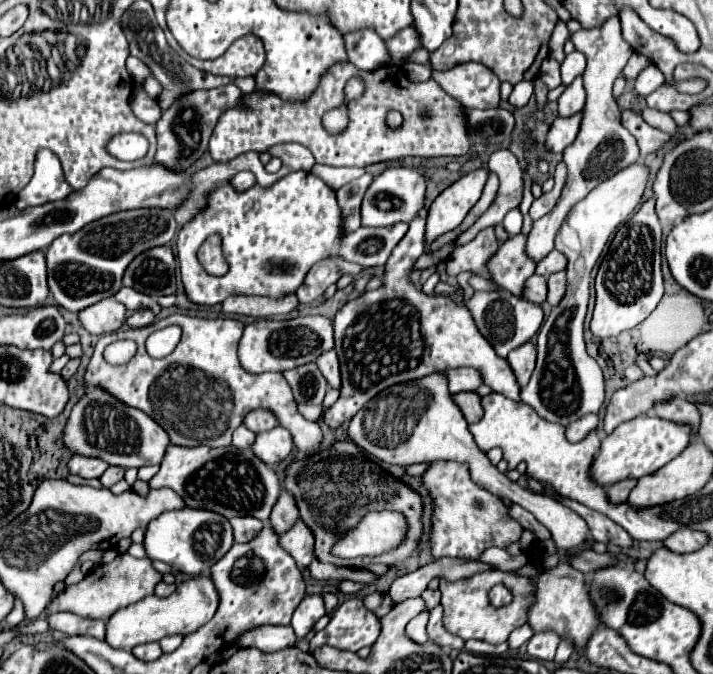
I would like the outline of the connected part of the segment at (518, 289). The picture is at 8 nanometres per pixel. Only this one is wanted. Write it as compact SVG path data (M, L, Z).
M524 234L512 236L500 244L500 250L488 262L488 270L494 282L514 296L522 296L522 286L534 274L534 268L536 262L526 254Z

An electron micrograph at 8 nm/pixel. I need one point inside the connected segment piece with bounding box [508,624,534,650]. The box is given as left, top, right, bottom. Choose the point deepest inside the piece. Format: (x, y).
(521, 635)

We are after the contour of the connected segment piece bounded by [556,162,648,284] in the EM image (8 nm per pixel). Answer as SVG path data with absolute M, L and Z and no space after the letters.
M642 162L630 164L626 170L620 170L618 174L606 178L602 184L598 184L588 196L584 196L566 216L562 228L556 234L556 250L562 252L568 258L566 264L566 276L570 282L580 284L590 280L590 272L594 264L598 262L604 246L616 232L616 228L628 220L628 216L634 212L634 208L640 204L642 194L646 190L648 182L648 168Z

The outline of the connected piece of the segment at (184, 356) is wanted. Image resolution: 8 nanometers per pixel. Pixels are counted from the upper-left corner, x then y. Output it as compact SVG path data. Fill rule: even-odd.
M172 314L164 320L156 320L146 328L136 330L118 330L106 334L98 340L94 348L94 356L86 370L86 388L102 386L118 400L134 406L148 416L152 416L170 436L170 442L176 446L200 446L206 444L210 448L230 446L232 432L242 424L244 416L256 408L272 412L280 426L290 430L292 440L300 454L308 458L322 450L322 430L316 422L306 420L298 412L298 404L292 396L292 390L286 378L280 372L264 372L250 374L246 372L236 356L236 342L242 336L244 324L230 318L192 318L184 314ZM178 324L182 328L182 338L174 352L156 360L148 356L144 342L148 334L158 328L166 328ZM130 338L136 342L138 350L128 364L106 364L102 352L112 340Z

